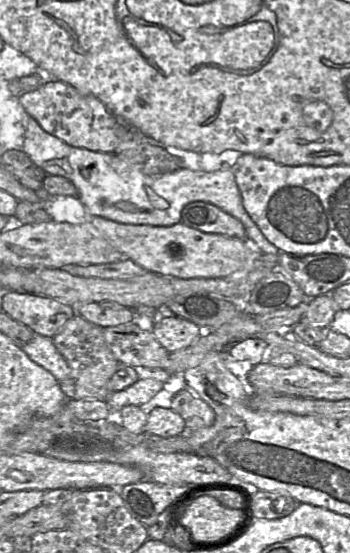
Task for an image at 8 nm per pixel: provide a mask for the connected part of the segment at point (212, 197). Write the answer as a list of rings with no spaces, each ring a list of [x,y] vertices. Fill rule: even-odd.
[[[29,116],[25,140],[22,151],[26,153],[31,161],[47,175],[61,176],[70,180],[78,191],[77,198],[86,208],[91,217],[102,217],[122,224],[150,225],[150,226],[171,226],[181,222],[183,208],[195,201],[211,203],[228,214],[237,218],[244,226],[246,240],[262,253],[279,254],[278,248],[272,244],[258,228],[250,215],[245,210],[239,188],[231,169],[218,170],[214,172],[193,171],[181,168],[174,172],[160,175],[145,175],[135,169],[130,163],[119,159],[113,153],[101,153],[85,148],[78,148],[68,145],[59,138],[44,131],[38,122]],[[101,200],[110,202],[110,207],[102,208]],[[129,202],[137,207],[135,212],[125,211],[117,207],[117,203]]]

